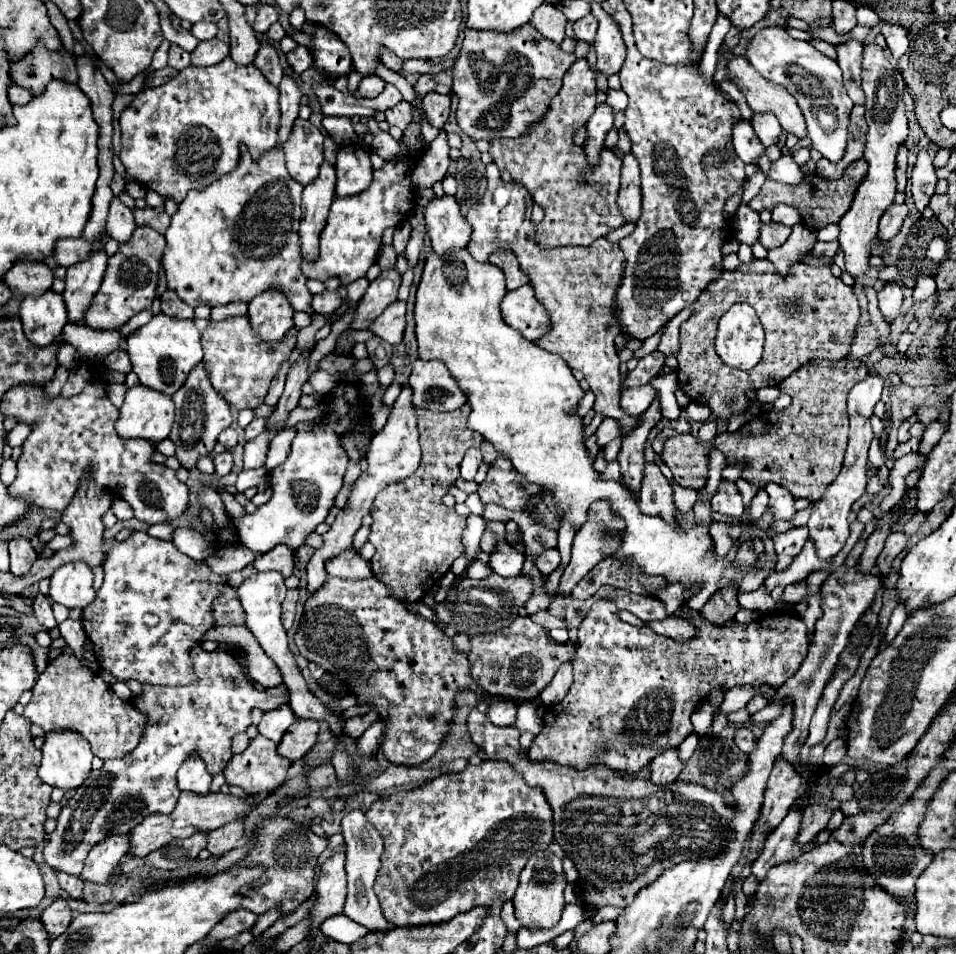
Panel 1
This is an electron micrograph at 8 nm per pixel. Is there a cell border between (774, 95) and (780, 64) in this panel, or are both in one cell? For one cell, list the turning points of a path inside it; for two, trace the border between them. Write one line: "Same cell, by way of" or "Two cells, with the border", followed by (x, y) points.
Two cells, with the border (747, 58), (749, 63), (759, 72), (759, 75), (762, 75), (766, 80), (774, 84), (784, 86), (796, 98), (806, 119), (807, 137)

